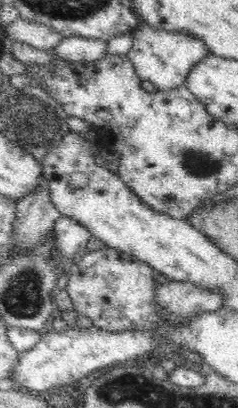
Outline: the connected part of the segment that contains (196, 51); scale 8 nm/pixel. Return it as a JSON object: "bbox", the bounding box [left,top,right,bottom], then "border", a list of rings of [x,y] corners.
{"bbox":[128,23,210,91],"border":[[[142,23],[134,28],[132,33],[134,42],[128,57],[133,63],[133,68],[144,81],[154,83],[160,91],[166,91],[166,89],[174,91],[177,87],[184,85],[190,69],[210,54],[206,44],[190,34],[158,29]]]}

